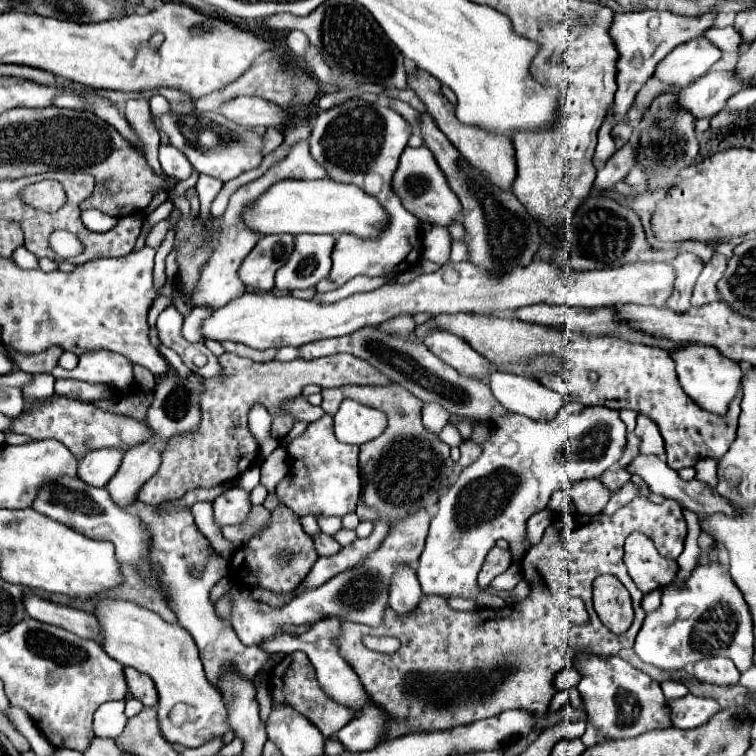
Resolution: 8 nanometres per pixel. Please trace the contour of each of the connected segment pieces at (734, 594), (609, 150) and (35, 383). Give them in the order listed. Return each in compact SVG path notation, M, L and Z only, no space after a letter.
M721 550L705 552L707 566L699 562L683 586L669 584L661 590L661 606L645 616L645 622L635 640L635 652L645 664L663 670L681 670L709 656L727 656L739 672L753 664L753 622L741 590L723 568Z
M609 110L609 114L607 114L605 118L607 118L607 120L605 120L603 126L599 128L599 142L597 142L597 148L595 148L595 160L603 160L603 162L615 152L615 142L613 142L611 130L613 130L615 124L617 124L615 116L611 114L611 110Z
M37 374L31 376L31 380L21 388L25 400L41 400L49 398L53 394L53 382L55 378L51 374Z

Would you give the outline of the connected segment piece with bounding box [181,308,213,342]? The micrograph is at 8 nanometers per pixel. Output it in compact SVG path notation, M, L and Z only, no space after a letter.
M193 308L193 312L185 318L181 332L189 342L203 342L205 340L201 334L201 326L211 316L211 312L213 310L209 310L209 308Z

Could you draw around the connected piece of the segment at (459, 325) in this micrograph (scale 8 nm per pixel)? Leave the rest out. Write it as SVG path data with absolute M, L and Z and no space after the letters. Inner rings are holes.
M439 314L431 322L417 326L417 336L425 338L427 330L433 326L445 326L465 338L481 356L491 362L529 362L529 358L537 354L557 354L567 360L567 374L545 374L541 376L543 386L559 392L559 376L565 382L565 398L581 402L585 406L607 406L613 410L637 410L639 414L649 414L653 422L657 422L667 450L667 464L678 471L685 466L693 466L697 458L721 458L735 440L737 418L739 418L739 402L741 394L729 406L729 414L725 418L717 418L707 410L701 410L681 388L675 372L675 362L669 352L657 346L645 346L627 342L613 336L585 336L585 334L569 334L557 328L545 328L527 324L521 320L507 320L499 316L477 316L477 314ZM587 372L597 372L597 382L587 380Z

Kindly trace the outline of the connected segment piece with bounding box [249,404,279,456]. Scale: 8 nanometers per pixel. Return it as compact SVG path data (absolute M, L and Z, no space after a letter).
M253 404L249 410L249 430L259 440L261 452L265 456L269 456L279 446L279 442L271 436L271 420L271 414L261 404Z

